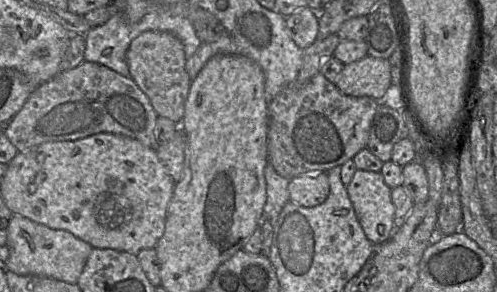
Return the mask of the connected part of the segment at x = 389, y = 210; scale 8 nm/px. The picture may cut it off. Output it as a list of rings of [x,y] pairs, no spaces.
[[[357,169],[346,188],[367,239],[375,246],[385,243],[396,229],[394,222],[395,207],[391,199],[392,189],[386,185],[381,172]]]

